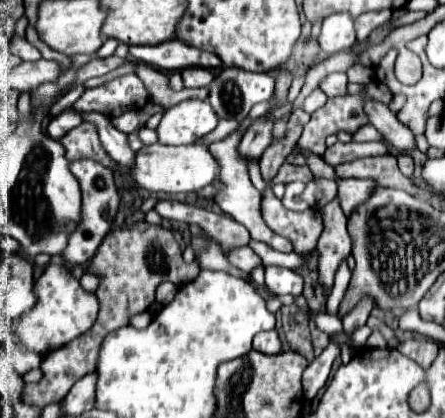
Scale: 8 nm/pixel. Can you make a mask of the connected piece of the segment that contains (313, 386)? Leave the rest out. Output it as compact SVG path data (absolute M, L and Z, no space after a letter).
M328 345L304 371L302 377L302 387L304 387L304 395L306 399L314 399L316 393L326 385L328 375L330 375L330 367L334 363L334 359L340 357L340 347L336 345Z

